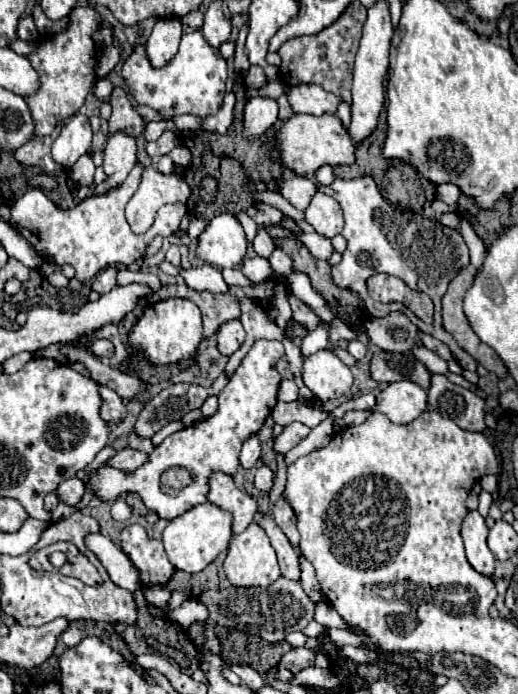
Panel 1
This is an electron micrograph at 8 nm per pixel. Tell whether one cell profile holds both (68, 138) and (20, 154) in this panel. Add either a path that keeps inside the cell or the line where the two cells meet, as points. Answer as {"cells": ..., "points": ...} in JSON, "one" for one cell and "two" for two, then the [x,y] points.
{"cells":"two","points":[[62,124],[59,137],[53,141],[51,155],[67,171]]}

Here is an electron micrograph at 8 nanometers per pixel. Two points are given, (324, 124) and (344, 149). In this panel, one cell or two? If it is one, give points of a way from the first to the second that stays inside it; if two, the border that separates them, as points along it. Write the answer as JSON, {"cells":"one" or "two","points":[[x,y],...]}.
{"cells":"one","points":[[341,149]]}

